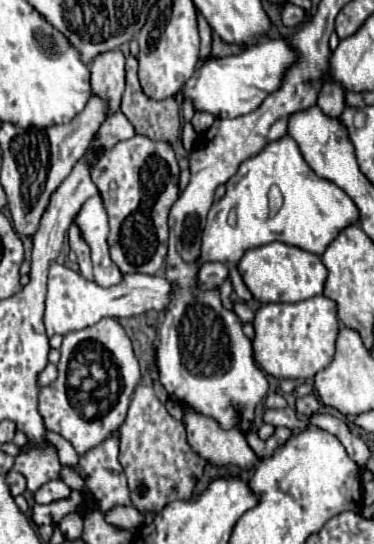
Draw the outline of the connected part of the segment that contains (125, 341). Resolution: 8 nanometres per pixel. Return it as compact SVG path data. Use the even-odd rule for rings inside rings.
M102 318L98 324L78 334L68 334L66 342L60 346L60 354L58 378L40 392L40 414L46 428L64 436L82 456L116 434L124 424L134 388L140 382L140 368L130 338L114 318ZM78 340L86 340L88 344L78 344ZM86 378L94 378L92 388L84 386ZM104 388L108 390L106 396Z

